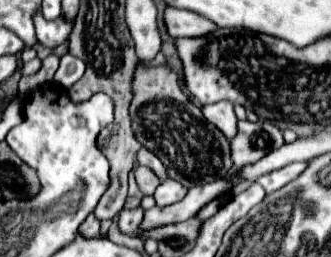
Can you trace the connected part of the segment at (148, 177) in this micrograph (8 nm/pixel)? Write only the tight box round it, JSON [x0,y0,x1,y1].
[134,166,160,196]

